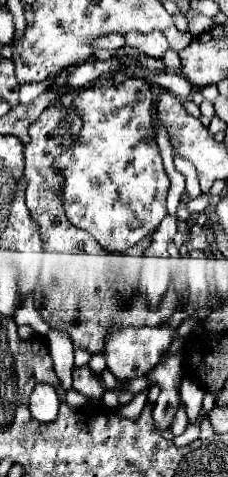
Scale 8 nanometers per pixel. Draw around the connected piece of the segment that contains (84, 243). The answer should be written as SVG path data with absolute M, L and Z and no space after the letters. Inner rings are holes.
M73 92L63 94L61 102L49 106L33 126L29 126L29 144L25 146L25 178L27 178L27 206L31 210L33 220L39 224L41 240L45 250L55 252L89 252L89 254L105 254L105 250L91 238L89 232L75 228L65 216L65 208L61 206L61 174L53 166L55 158L61 156L65 146L73 146L73 138L81 130L81 118L73 114Z

